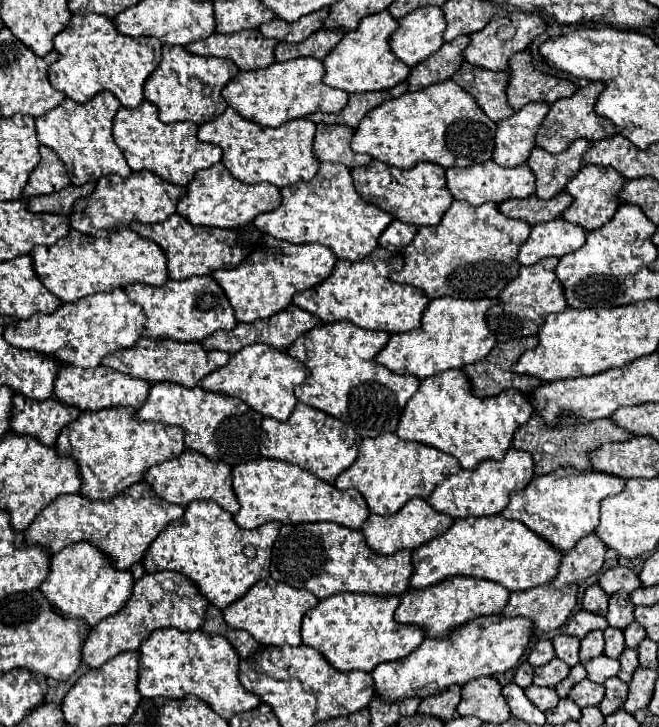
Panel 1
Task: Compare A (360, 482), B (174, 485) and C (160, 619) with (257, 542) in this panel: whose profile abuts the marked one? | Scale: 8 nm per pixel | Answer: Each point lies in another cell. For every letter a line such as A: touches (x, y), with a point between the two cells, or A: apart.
A: apart
B: touches (212, 501)
C: touches (186, 577)

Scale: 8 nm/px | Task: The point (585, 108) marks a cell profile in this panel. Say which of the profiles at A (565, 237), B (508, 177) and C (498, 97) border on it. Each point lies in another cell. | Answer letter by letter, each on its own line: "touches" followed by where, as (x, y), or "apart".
A: apart
B: apart
C: apart

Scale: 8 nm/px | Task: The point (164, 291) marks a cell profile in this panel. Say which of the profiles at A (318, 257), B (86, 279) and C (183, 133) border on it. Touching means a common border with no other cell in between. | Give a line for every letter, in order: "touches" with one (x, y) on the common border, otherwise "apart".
A: touches (226, 296)
B: touches (146, 283)
C: apart

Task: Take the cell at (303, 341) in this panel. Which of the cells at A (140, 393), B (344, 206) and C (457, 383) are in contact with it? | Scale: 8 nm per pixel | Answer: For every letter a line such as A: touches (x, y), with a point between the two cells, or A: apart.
A: apart
B: apart
C: touches (406, 405)

